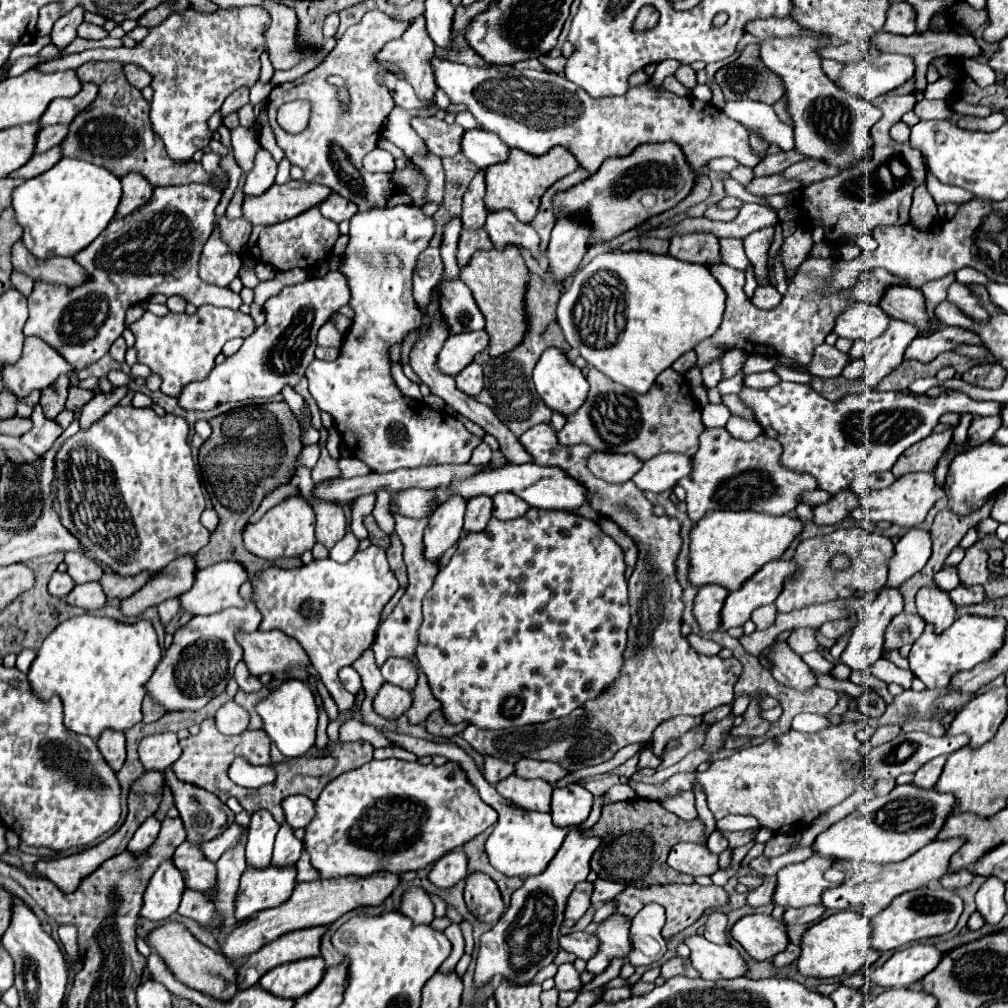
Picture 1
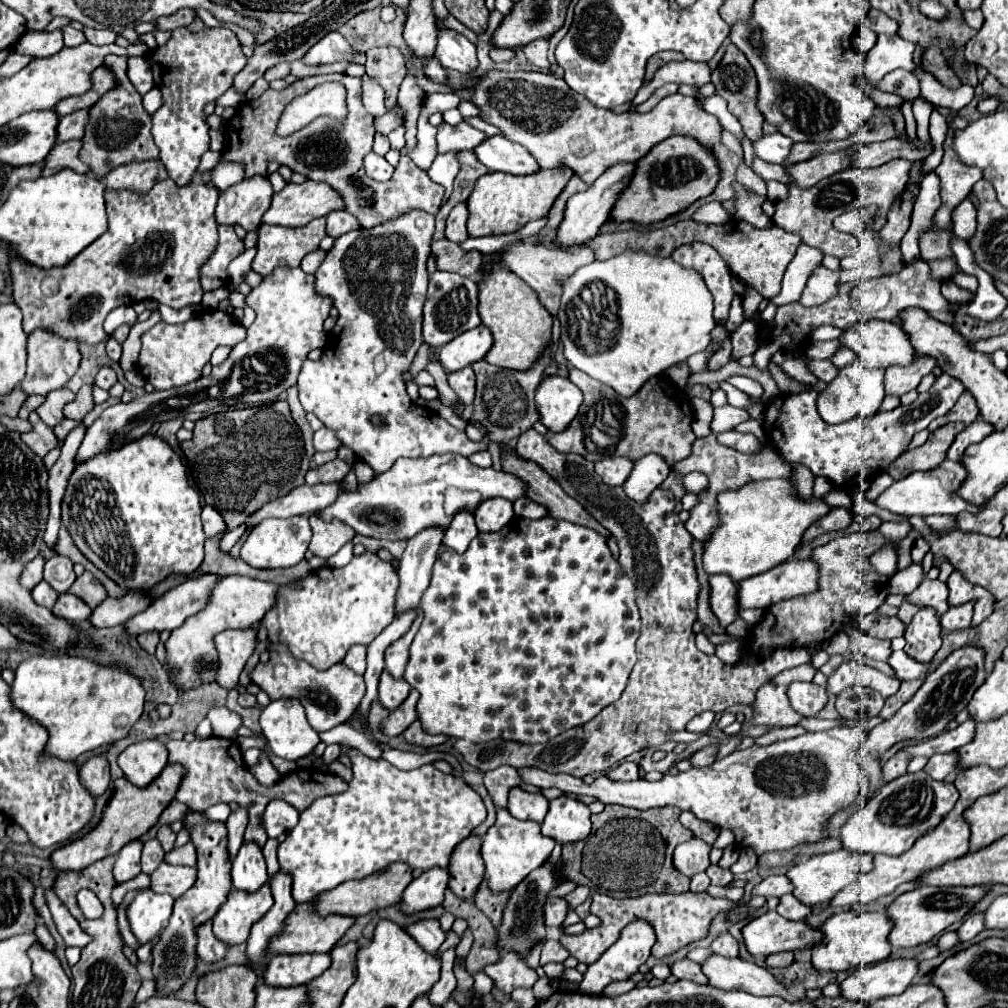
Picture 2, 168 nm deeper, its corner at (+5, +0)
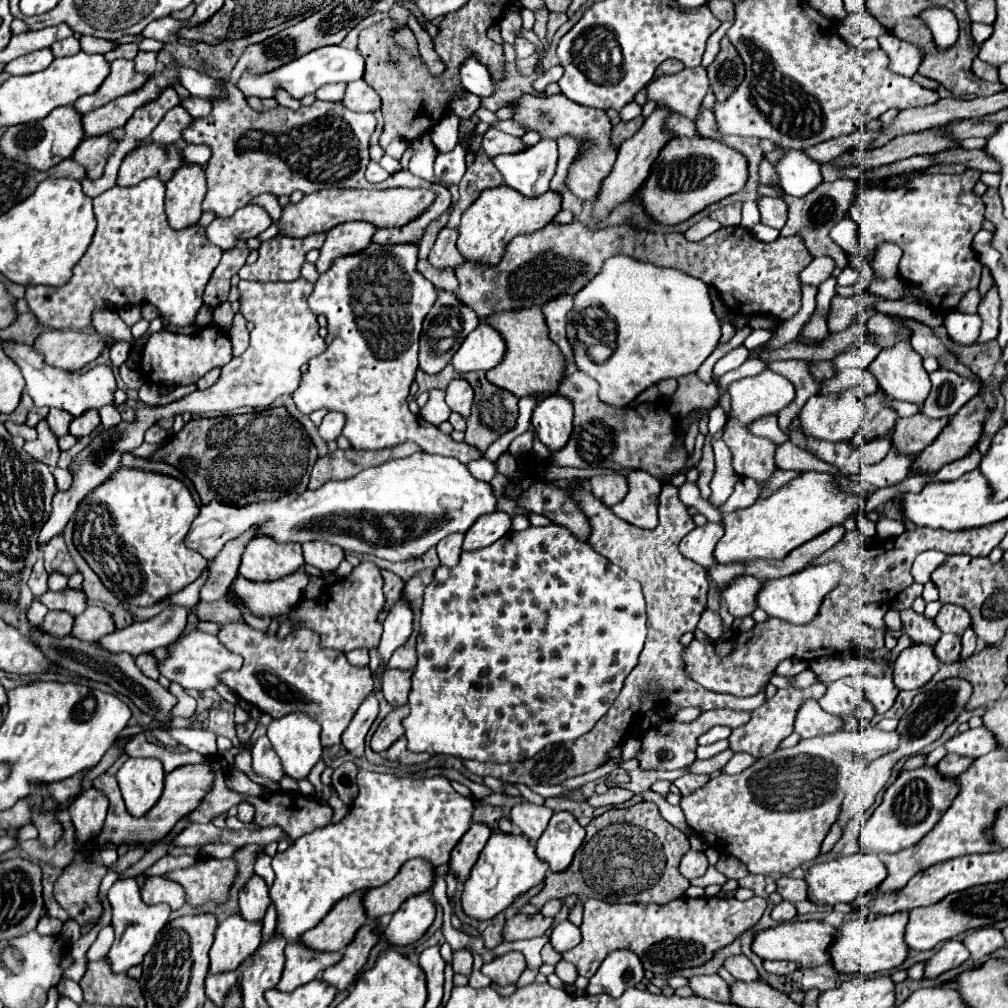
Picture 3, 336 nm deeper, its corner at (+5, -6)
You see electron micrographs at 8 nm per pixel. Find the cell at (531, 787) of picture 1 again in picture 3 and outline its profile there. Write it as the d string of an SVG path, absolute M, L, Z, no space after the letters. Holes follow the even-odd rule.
M521 802L517 806L511 808L511 822L525 834L529 836L531 842L535 842L543 830L547 828L551 816L553 816L553 810L547 808L547 806L537 806L537 804L531 804L531 802Z

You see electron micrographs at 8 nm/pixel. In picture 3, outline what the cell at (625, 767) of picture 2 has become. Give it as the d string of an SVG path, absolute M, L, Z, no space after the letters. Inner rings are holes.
M611 786L605 794L593 794L589 798L589 804L591 806L611 806L611 804L621 804L621 802L625 802L629 798L633 798L631 790L621 788L621 786Z

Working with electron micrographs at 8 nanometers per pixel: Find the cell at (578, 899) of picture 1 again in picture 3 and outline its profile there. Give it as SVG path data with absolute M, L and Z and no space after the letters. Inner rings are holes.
M509 910L507 914L507 922L505 922L505 940L527 940L527 938L537 938L543 936L551 924L553 918L547 918L543 914L511 914Z

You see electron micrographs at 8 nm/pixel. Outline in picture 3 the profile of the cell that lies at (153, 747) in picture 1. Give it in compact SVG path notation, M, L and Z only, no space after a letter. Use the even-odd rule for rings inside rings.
M129 758L117 770L117 782L131 814L143 816L163 792L163 764L157 758Z

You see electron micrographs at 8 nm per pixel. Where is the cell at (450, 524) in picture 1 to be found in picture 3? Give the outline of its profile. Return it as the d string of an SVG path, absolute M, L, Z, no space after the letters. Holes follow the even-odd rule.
M401 596L391 606L383 626L385 626L385 630L383 630L381 644L377 650L379 650L381 660L387 664L391 654L395 652L395 648L399 648L413 632L413 612L411 612L411 606L407 604L405 596Z

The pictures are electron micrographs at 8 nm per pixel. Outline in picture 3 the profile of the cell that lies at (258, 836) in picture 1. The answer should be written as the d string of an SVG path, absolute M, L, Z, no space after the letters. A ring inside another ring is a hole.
M253 874L239 890L239 908L245 920L261 920L269 906L269 886L263 878Z

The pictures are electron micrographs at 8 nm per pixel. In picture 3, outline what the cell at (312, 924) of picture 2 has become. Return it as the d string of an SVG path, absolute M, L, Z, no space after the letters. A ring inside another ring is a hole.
M353 892L339 900L329 914L309 932L297 938L309 950L317 952L339 952L343 950L355 936L355 932L367 922L365 910L361 906L363 892Z

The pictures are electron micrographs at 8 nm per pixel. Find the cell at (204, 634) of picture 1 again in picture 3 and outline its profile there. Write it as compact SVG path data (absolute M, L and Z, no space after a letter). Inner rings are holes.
M303 570L279 578L275 582L253 582L243 576L237 576L233 586L225 594L225 602L235 606L235 600L243 602L243 606L255 616L285 616L291 612L299 600L303 600L303 590L309 582L309 576Z

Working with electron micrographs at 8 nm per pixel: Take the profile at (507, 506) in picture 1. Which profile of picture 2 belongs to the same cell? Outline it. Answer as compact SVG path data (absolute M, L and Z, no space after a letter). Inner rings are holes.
M489 498L475 510L475 524L479 532L497 532L513 518L513 504L505 498Z

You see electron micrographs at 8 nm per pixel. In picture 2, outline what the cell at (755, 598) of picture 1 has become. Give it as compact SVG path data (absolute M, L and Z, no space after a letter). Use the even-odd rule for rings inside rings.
M787 560L759 576L751 576L739 582L739 606L741 608L767 608L781 600L791 600L815 592L819 586L819 564L813 560Z

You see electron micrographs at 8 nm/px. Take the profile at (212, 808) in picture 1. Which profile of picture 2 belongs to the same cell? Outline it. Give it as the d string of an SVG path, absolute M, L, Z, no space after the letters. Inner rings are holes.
M189 812L185 824L191 826L191 842L197 848L197 882L193 884L187 894L175 900L173 914L169 924L161 930L159 942L153 944L151 954L151 970L155 980L155 996L175 996L183 984L189 980L197 966L197 952L195 952L195 926L211 920L219 906L227 900L231 890L231 860L227 854L227 828L223 822L209 822L201 812Z

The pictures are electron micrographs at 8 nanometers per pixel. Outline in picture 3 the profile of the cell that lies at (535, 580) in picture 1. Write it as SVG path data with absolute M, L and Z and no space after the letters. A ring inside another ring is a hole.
M549 524L543 528L531 526L521 532L507 532L507 536L499 538L487 548L463 552L461 562L455 568L439 566L435 570L433 582L425 588L421 632L417 636L417 666L413 670L413 686L409 692L411 714L403 720L407 748L411 752L451 754L457 758L473 758L479 762L519 762L535 756L547 744L575 740L589 732L597 724L597 720L605 716L605 712L611 708L623 688L623 680L639 662L645 636L645 598L641 592L641 584L637 580L631 580L623 568L609 562L605 556L595 552L589 542L579 540L563 526Z

